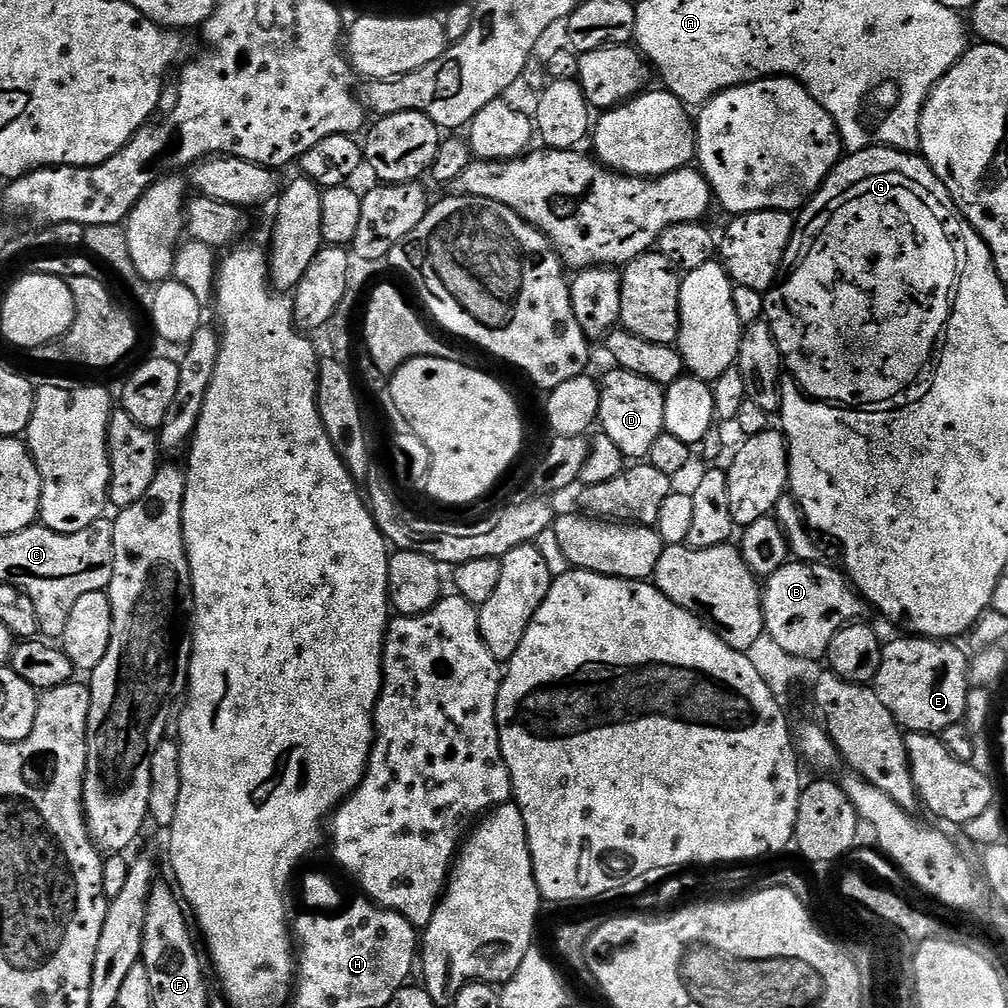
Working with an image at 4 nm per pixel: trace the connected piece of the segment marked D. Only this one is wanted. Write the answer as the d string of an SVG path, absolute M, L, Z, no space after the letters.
M613 367L612 372L608 372L604 376L604 380L599 381L600 385L600 414L598 417L598 428L603 435L610 438L610 442L614 442L614 446L618 446L618 450L622 450L622 454L632 462L643 461L650 454L650 446L654 446L654 442L658 442L658 438L664 431L664 393L665 389L661 385L650 382L650 378L642 378L642 374L630 374L630 370L625 368Z

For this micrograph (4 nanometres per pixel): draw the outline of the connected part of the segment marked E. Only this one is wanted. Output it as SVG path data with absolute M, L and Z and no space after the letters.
M904 638L892 640L883 645L884 653L878 666L874 687L882 706L896 717L896 723L908 732L927 732L944 734L947 728L964 720L964 711L970 691L970 656L959 648L959 643L942 640L925 640L923 638Z

